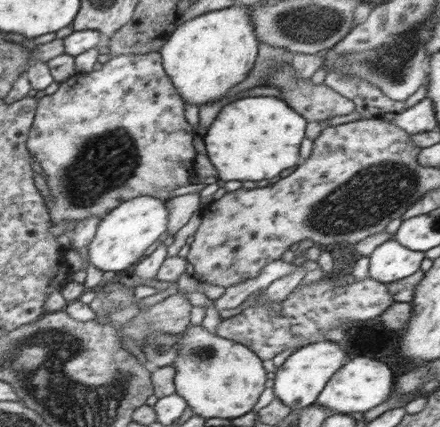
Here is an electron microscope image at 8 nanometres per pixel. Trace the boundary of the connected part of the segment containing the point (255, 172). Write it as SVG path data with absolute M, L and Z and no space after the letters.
M248 97L224 107L206 135L208 155L220 171L220 179L262 181L298 165L308 123L302 115L278 97Z

